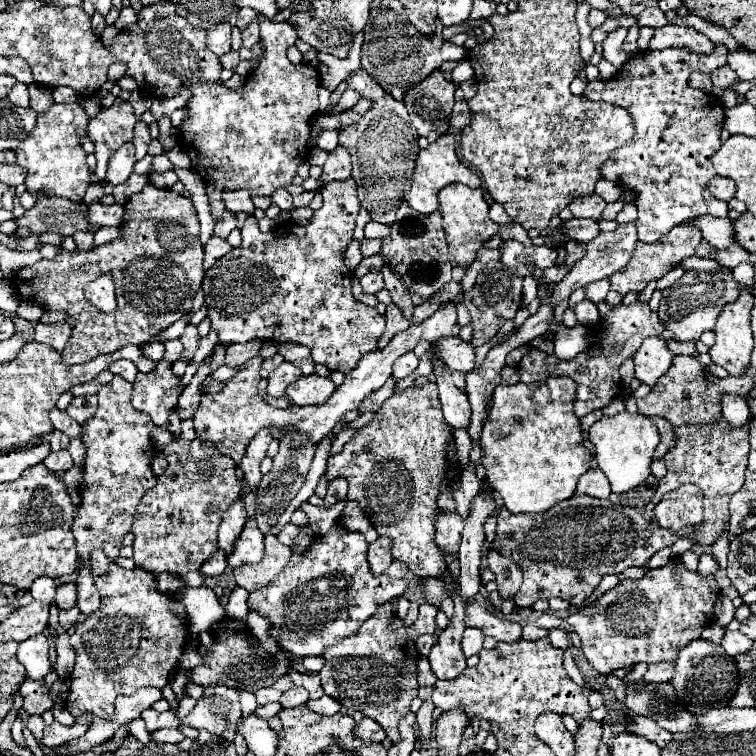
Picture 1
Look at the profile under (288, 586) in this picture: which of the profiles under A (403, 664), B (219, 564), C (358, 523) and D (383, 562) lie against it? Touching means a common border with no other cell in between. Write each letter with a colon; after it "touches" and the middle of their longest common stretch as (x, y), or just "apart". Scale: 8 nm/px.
A: touches (359, 626)
B: apart
C: touches (353, 532)
D: touches (369, 566)

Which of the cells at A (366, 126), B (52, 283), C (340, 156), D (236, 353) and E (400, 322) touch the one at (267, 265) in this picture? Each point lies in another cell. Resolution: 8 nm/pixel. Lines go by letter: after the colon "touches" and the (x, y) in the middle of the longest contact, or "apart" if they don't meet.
A: touches (356, 191)
B: touches (202, 279)
C: touches (336, 179)
D: touches (245, 342)
E: touches (382, 333)

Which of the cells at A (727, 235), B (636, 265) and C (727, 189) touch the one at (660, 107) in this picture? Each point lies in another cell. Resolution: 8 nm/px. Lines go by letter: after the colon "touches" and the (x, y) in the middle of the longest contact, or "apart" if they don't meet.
A: touches (708, 215)
B: touches (663, 235)
C: touches (711, 192)

